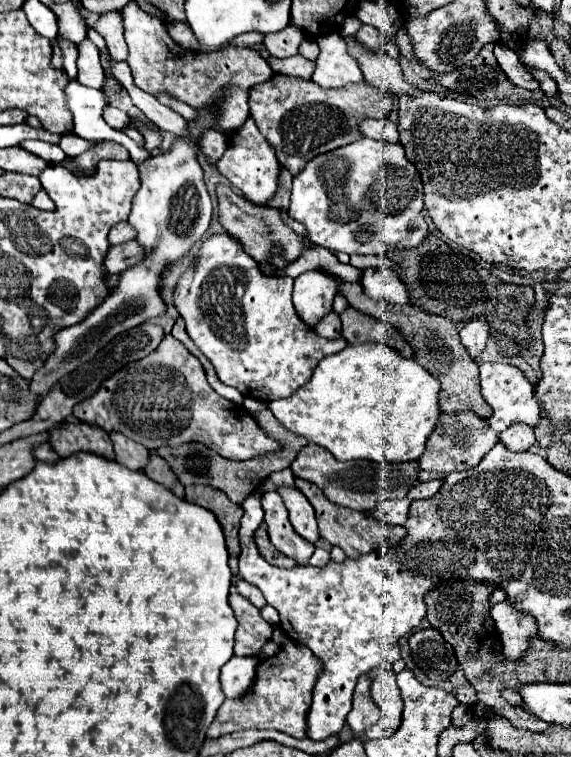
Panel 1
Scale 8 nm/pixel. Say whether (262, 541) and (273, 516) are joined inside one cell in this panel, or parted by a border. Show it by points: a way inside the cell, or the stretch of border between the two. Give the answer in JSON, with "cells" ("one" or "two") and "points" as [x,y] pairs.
{"cells":"two","points":[[263,521],[267,524],[270,542],[284,556],[295,560],[297,565]]}

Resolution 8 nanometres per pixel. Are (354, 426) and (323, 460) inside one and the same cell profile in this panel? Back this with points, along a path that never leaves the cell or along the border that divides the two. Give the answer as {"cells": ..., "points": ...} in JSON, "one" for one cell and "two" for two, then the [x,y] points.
{"cells":"two","points":[[309,443],[323,446],[339,461],[373,460],[374,462],[386,464],[418,461]]}

